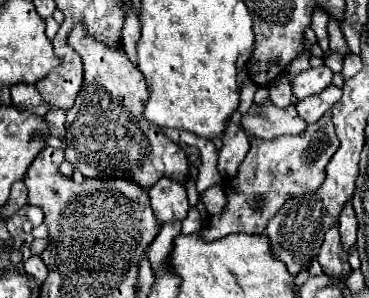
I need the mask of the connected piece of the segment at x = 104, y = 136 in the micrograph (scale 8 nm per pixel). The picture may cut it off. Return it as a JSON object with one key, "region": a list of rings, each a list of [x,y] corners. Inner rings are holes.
{"region":[[[74,25],[68,35],[68,45],[82,57],[84,63],[84,83],[80,95],[76,97],[74,107],[66,113],[66,145],[68,145],[68,161],[74,169],[78,169],[84,177],[104,177],[104,179],[130,179],[142,189],[150,189],[160,177],[170,177],[174,181],[184,183],[190,177],[188,159],[180,145],[166,139],[156,125],[146,121],[144,105],[148,101],[146,79],[138,67],[134,67],[124,51],[110,49],[96,39],[92,39],[82,25]]]}

